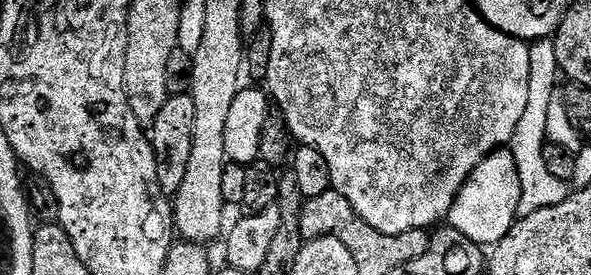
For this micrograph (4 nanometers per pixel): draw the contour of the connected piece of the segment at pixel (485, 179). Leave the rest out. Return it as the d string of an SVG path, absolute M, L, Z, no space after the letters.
M512 151L492 152L486 160L479 162L479 166L475 166L471 178L467 178L463 190L459 190L447 217L448 227L459 230L470 244L495 246L519 219L520 193L519 166L515 166Z

